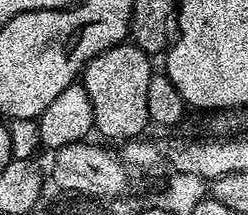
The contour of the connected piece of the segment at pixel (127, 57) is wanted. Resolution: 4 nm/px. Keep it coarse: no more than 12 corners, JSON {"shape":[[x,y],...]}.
{"shape":[[122,43],[83,70],[93,127],[116,143],[142,136],[150,54]]}

